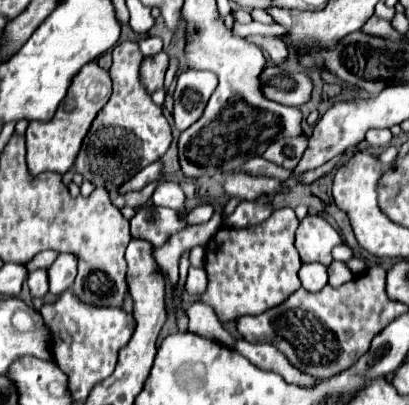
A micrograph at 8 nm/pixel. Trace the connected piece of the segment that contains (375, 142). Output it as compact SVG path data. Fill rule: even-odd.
M372 128L372 132L368 132L368 136L366 136L368 144L372 144L372 146L386 146L390 142L390 138L392 138L390 130L376 130L376 128Z

